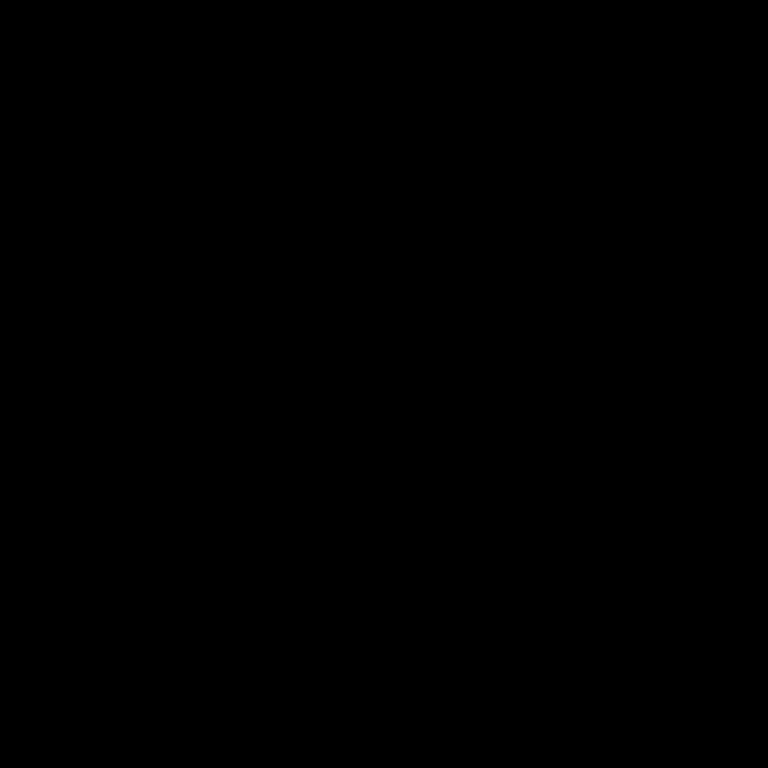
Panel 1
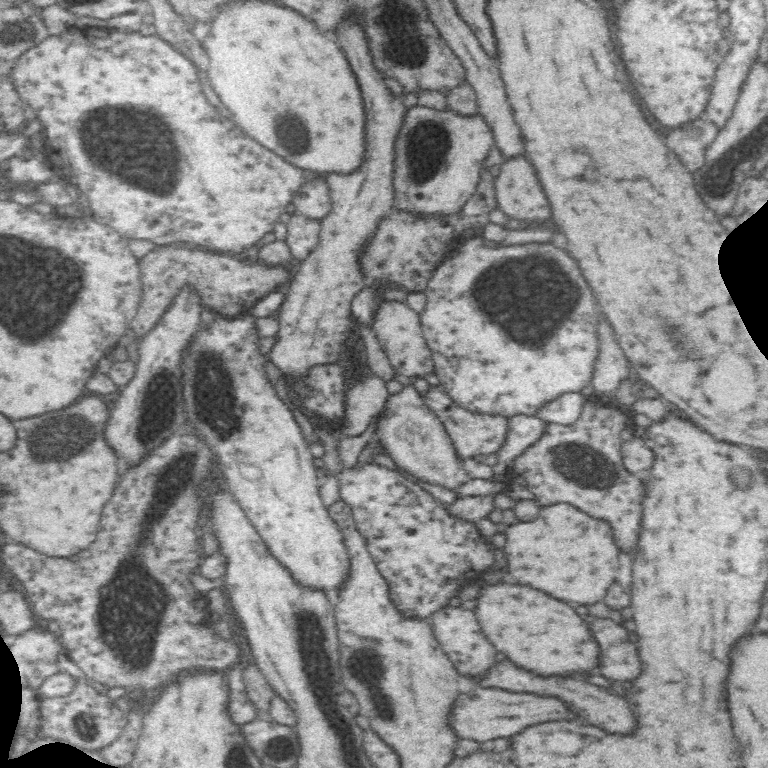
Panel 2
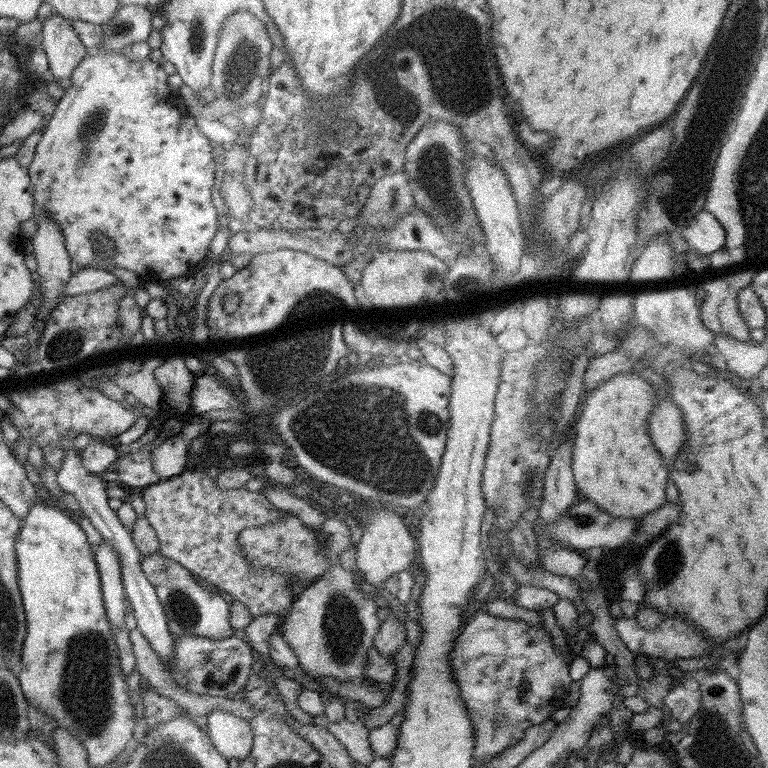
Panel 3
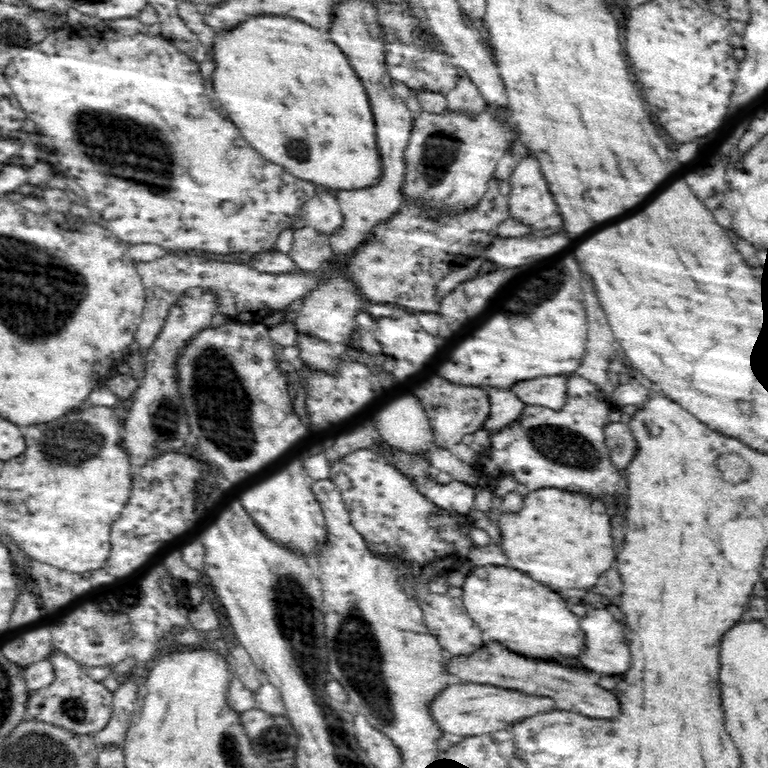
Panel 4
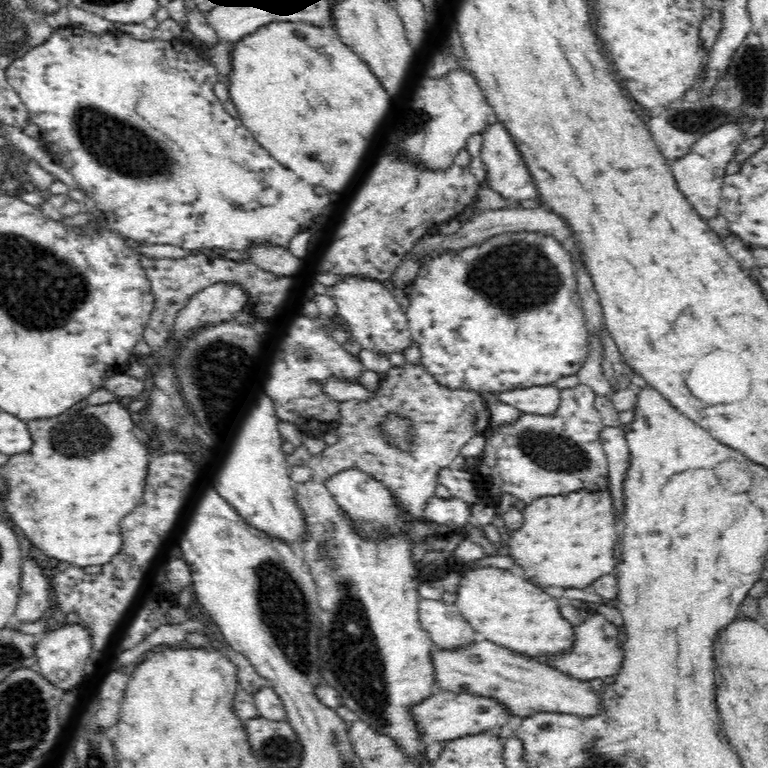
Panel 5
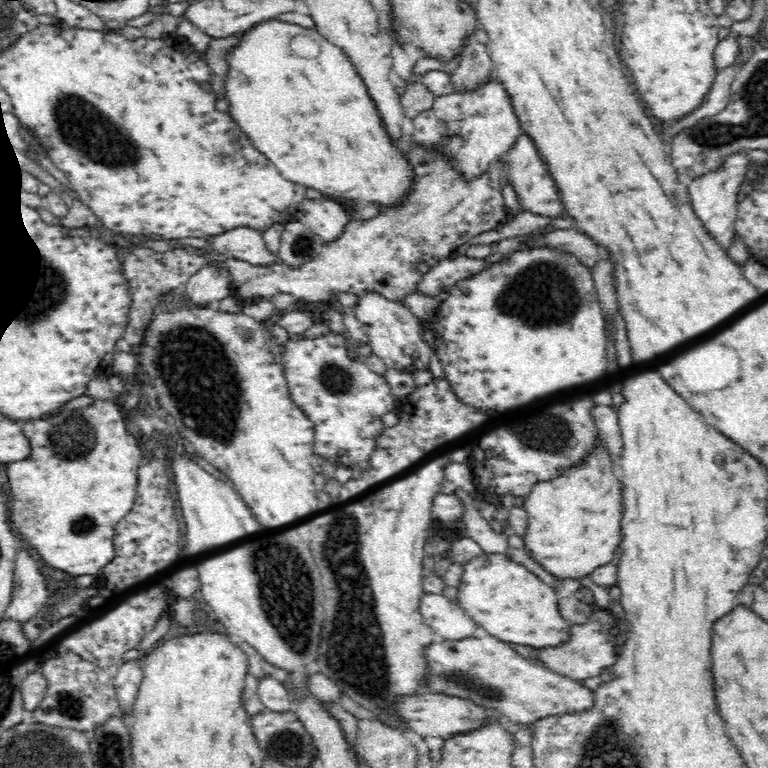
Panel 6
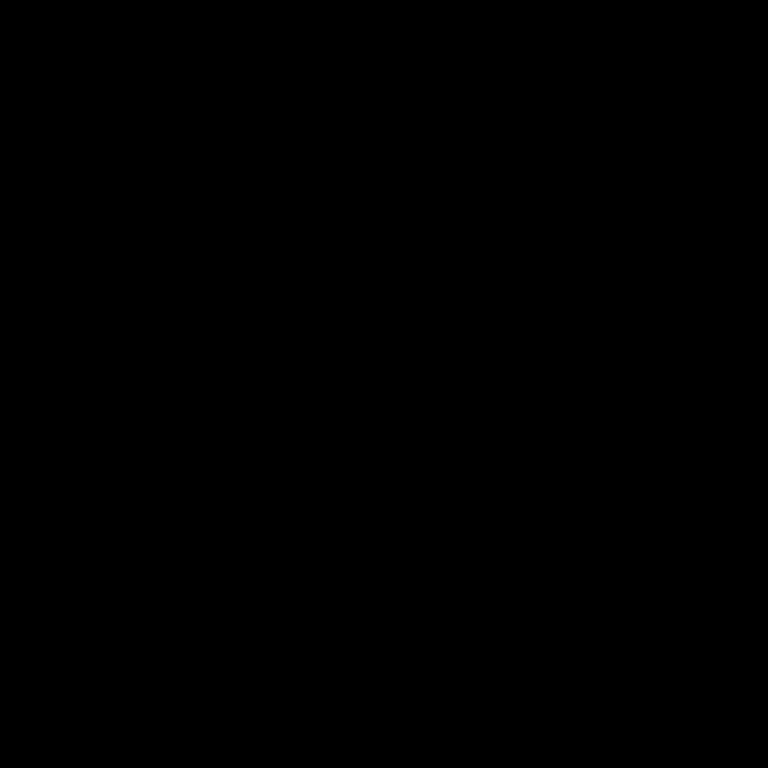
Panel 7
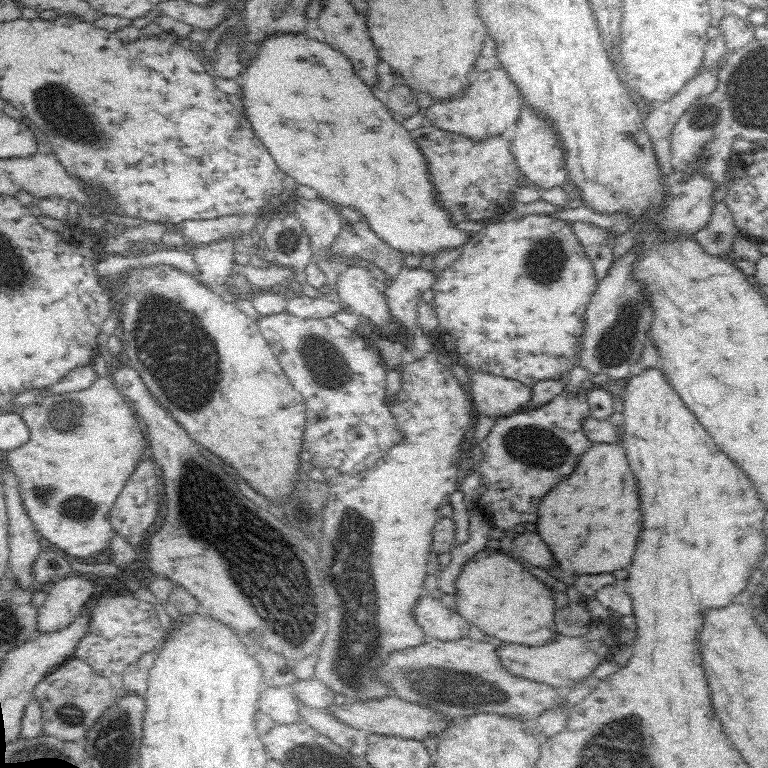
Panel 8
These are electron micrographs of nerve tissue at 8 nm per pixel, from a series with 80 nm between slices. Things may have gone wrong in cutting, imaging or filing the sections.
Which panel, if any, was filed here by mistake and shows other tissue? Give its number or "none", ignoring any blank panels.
3

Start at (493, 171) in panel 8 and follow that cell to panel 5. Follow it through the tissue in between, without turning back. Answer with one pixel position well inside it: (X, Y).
(360, 234)

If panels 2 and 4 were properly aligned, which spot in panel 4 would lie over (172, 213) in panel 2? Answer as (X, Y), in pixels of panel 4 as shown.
(177, 220)

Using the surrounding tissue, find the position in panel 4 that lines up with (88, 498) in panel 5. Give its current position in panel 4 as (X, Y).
(82, 502)

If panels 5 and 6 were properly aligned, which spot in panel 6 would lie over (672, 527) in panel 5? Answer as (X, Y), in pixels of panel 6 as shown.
(671, 516)

